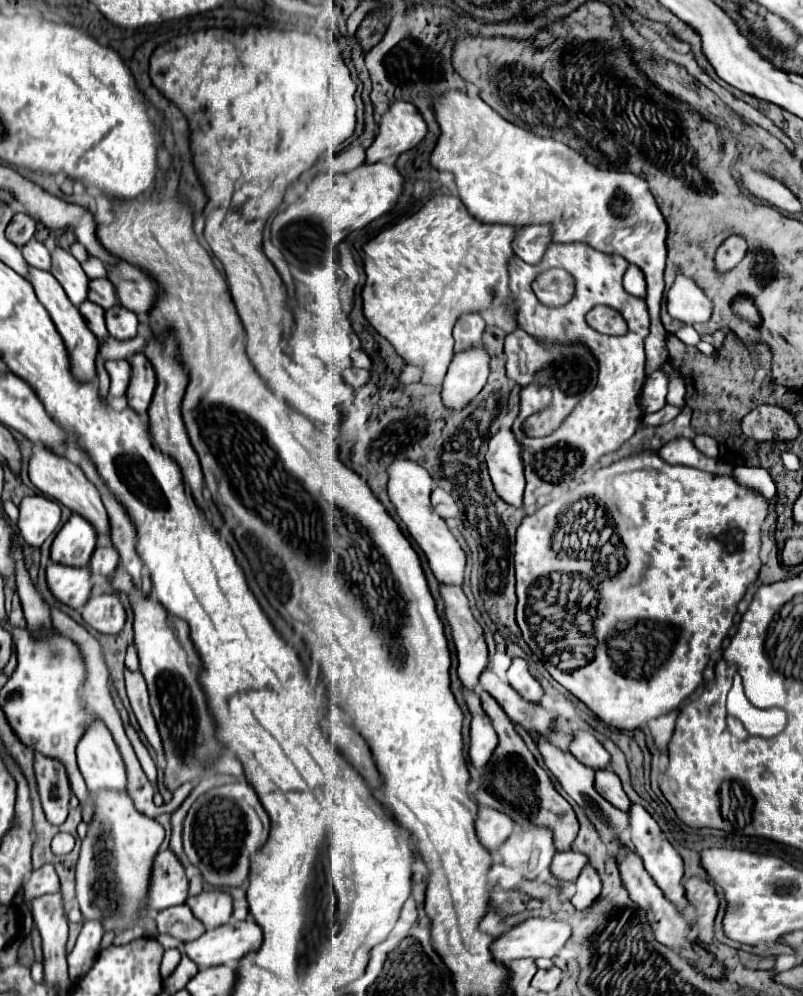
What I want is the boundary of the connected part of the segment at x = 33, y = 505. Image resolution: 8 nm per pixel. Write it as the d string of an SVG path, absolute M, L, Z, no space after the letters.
M26 496L20 502L20 534L30 544L40 548L48 536L60 526L60 506L46 496Z

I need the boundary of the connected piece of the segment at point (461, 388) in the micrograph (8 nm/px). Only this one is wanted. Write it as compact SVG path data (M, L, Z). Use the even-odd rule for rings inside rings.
M480 346L464 354L454 354L442 386L444 406L454 412L468 408L476 394L486 386L488 372L488 354Z

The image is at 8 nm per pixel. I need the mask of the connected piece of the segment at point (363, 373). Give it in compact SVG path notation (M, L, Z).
M352 367L346 369L342 373L345 383L357 389L365 386L370 381L370 372L366 369Z

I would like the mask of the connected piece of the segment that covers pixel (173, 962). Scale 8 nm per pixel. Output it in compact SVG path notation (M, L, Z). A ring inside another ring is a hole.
M176 948L166 950L164 958L162 958L162 966L160 966L162 978L168 978L174 972L174 968L178 966L178 962L180 962L180 950L176 950Z

